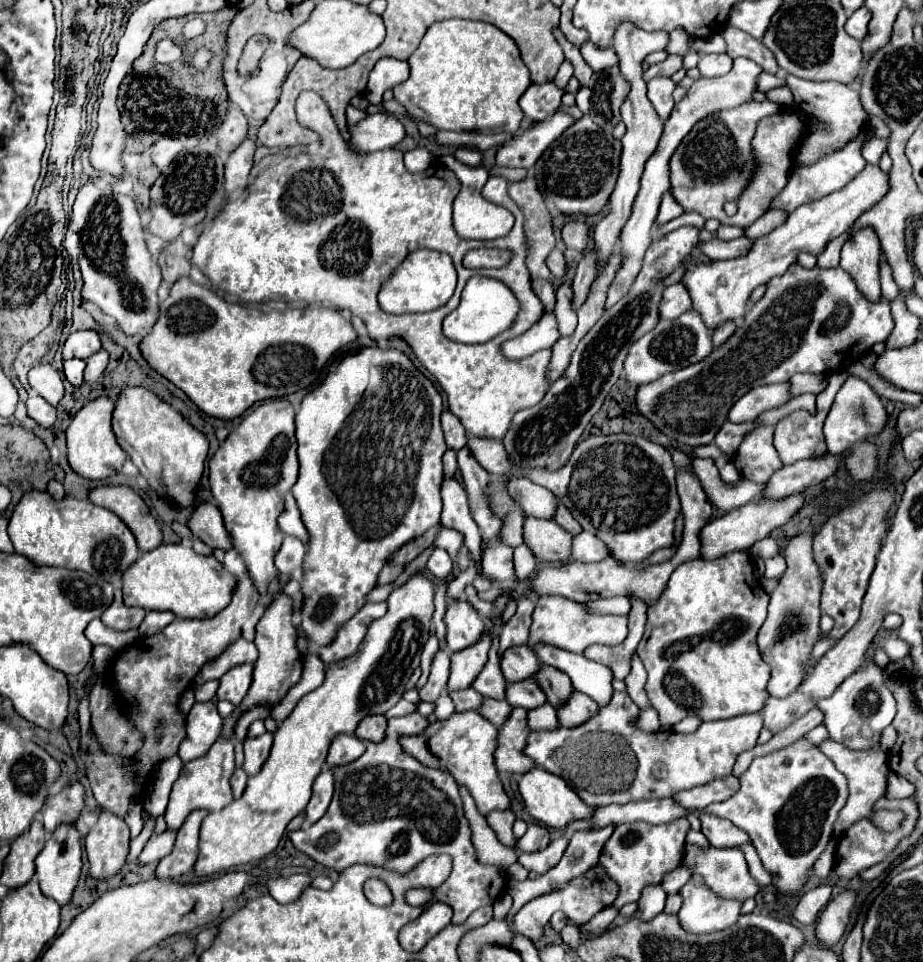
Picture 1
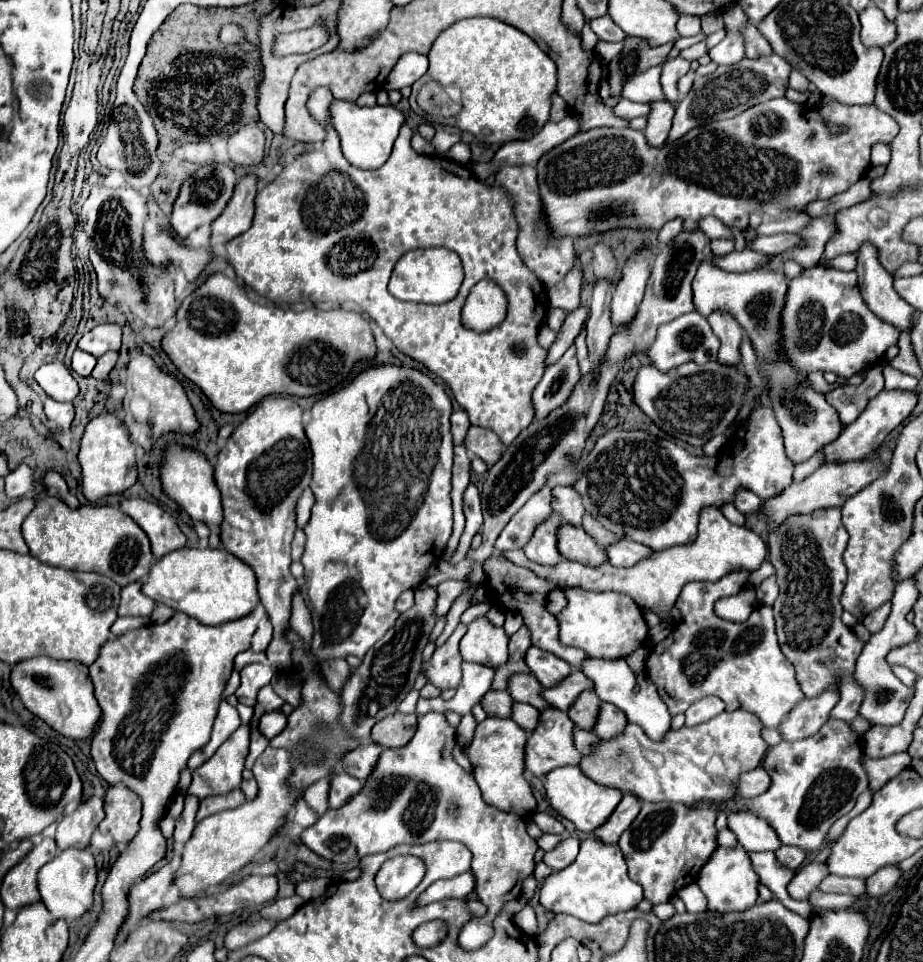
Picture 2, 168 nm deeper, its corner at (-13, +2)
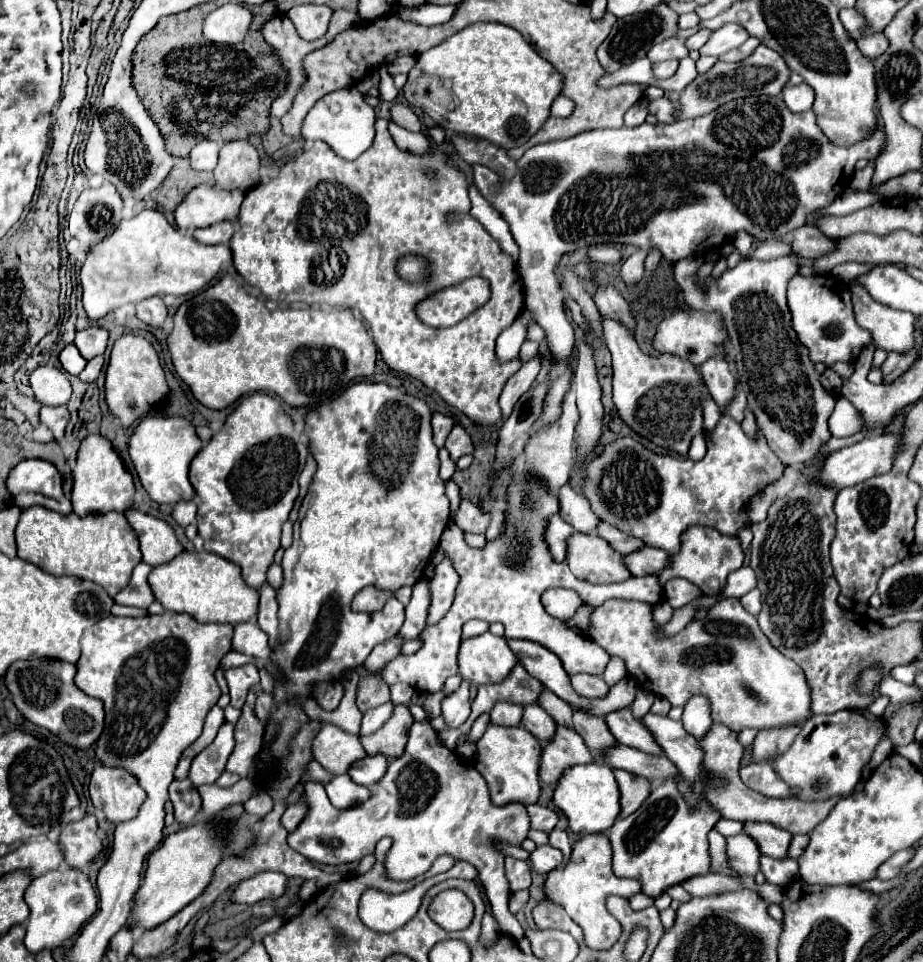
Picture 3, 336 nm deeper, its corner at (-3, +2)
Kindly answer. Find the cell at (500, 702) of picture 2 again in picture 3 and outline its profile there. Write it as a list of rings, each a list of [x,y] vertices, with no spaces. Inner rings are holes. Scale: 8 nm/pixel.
[[[498,702],[498,706],[494,706],[494,710],[490,712],[490,720],[498,726],[520,726],[522,708],[512,706],[510,702]]]

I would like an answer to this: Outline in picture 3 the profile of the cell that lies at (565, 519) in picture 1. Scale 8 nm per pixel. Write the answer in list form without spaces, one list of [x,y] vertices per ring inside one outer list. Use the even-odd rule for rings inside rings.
[[[602,522],[602,526],[598,526],[598,536],[606,538],[606,542],[610,542],[610,546],[614,546],[614,550],[618,550],[620,554],[632,554],[646,546],[640,538],[634,538],[634,536],[618,530],[616,526],[610,526],[604,522]]]

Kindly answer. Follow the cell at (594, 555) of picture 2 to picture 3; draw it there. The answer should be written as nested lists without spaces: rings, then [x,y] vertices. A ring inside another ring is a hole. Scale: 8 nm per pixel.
[[[576,532],[570,540],[568,540],[568,566],[570,570],[586,582],[592,584],[610,584],[610,582],[624,582],[628,580],[632,574],[628,570],[628,566],[624,564],[624,556],[618,554],[604,538],[600,538],[598,534],[582,534]]]

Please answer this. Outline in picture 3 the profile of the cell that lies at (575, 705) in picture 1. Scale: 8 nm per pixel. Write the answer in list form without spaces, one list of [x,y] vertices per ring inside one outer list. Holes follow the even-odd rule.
[[[622,708],[622,710],[616,710],[614,714],[608,714],[606,718],[606,724],[610,728],[610,732],[614,734],[614,738],[624,744],[624,746],[632,746],[632,748],[638,748],[642,752],[648,752],[648,754],[664,754],[662,748],[656,744],[652,732],[632,716],[630,708]]]

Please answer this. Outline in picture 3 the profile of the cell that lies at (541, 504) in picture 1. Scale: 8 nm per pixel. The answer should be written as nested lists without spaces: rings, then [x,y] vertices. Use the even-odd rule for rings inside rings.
[[[570,484],[560,488],[558,500],[560,500],[560,516],[566,522],[570,522],[578,532],[592,534],[598,528],[600,518],[592,512],[590,502],[580,492],[576,492]]]

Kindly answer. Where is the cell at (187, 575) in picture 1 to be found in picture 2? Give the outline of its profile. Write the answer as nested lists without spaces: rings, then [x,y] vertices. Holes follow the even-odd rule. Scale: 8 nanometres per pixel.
[[[178,548],[158,558],[142,584],[142,592],[156,604],[166,604],[202,624],[222,624],[242,618],[260,602],[252,568],[228,550],[214,548]]]

